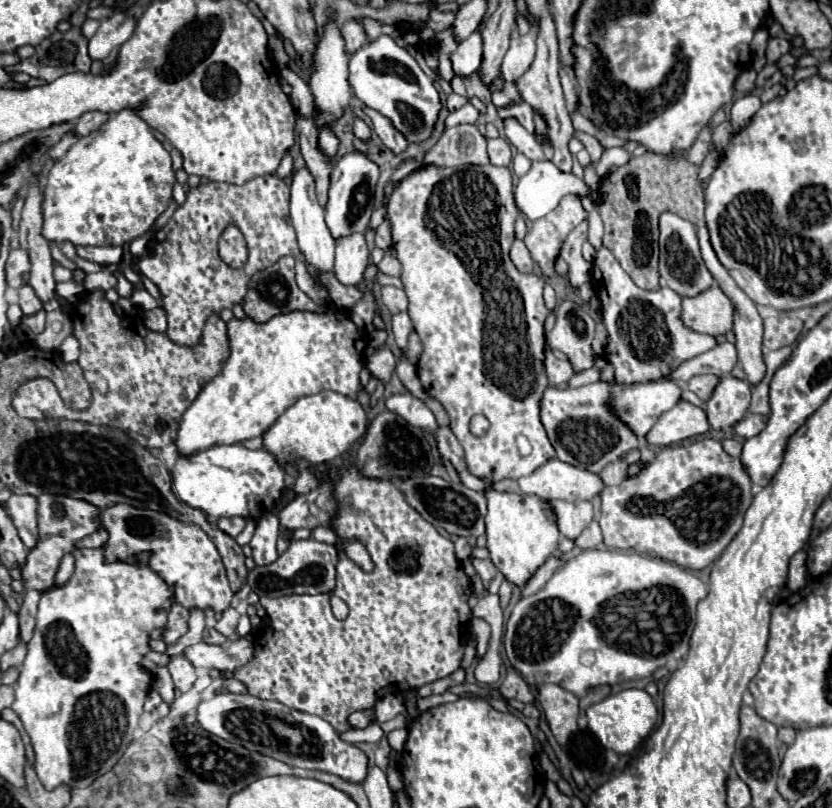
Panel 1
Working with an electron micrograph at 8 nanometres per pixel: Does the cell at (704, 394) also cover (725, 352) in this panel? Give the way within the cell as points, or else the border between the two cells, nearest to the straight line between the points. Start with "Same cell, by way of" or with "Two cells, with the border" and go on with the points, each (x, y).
Two cells, with the border (684, 384), (686, 384), (691, 378), (693, 378), (693, 376), (703, 374), (714, 374), (715, 376), (719, 376), (720, 379)

